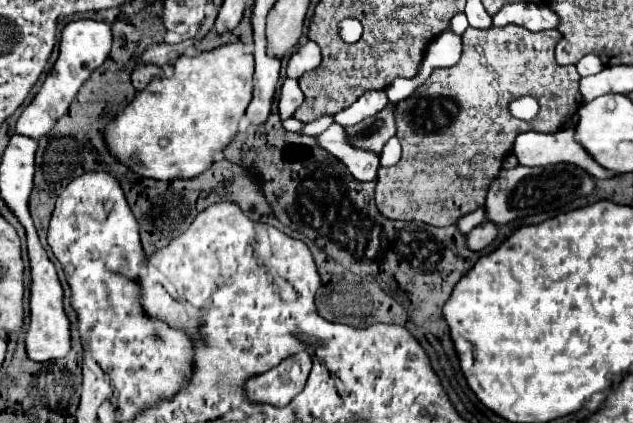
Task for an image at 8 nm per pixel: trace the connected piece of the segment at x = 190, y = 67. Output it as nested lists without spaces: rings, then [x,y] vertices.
[[[243,42],[223,44],[195,58],[181,56],[175,62],[173,80],[155,78],[107,126],[107,148],[145,178],[195,178],[213,164],[213,154],[223,152],[237,134],[239,120],[251,102],[251,86],[253,54],[243,50]]]

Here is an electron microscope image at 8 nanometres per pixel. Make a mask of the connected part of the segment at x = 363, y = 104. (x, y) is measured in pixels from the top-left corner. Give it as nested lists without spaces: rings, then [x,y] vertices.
[[[367,90],[355,104],[337,112],[335,122],[341,126],[353,126],[353,124],[361,122],[363,118],[369,118],[369,116],[375,116],[377,112],[381,112],[387,102],[389,102],[389,98],[387,98],[385,90]]]

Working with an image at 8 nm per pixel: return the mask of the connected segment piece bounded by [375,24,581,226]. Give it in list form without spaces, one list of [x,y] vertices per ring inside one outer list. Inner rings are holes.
[[[503,26],[503,28],[487,28],[487,30],[477,30],[477,28],[467,28],[463,34],[463,54],[461,60],[451,66],[451,68],[435,68],[433,74],[429,76],[429,80],[421,86],[421,90],[417,90],[415,94],[411,94],[409,98],[401,100],[397,106],[397,138],[403,146],[403,156],[399,160],[399,164],[395,164],[393,168],[381,168],[377,174],[377,190],[375,190],[375,200],[377,200],[377,208],[393,220],[419,220],[419,222],[427,222],[433,226],[451,226],[455,224],[459,218],[463,218],[463,214],[473,212],[477,208],[483,206],[485,202],[485,194],[487,194],[487,186],[491,186],[491,182],[497,178],[497,174],[501,172],[501,164],[505,154],[509,154],[513,150],[513,142],[517,138],[517,134],[521,132],[557,132],[565,126],[567,118],[571,114],[577,112],[577,108],[581,106],[581,94],[579,94],[579,72],[575,66],[559,66],[555,62],[555,46],[559,42],[561,34],[557,30],[545,30],[545,32],[529,32],[527,28],[521,26]],[[523,96],[533,96],[539,102],[539,114],[533,120],[519,120],[509,112],[509,102],[523,98]]]

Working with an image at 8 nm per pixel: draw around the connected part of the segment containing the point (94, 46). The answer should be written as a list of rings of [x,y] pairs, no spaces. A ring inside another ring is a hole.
[[[97,20],[69,22],[61,34],[59,58],[53,66],[53,72],[45,78],[33,102],[21,112],[17,120],[17,132],[35,140],[47,134],[55,126],[55,122],[67,112],[67,106],[71,106],[79,88],[83,86],[83,82],[87,82],[91,72],[97,70],[107,60],[107,54],[111,52],[111,44],[113,44],[113,32],[107,22],[97,22]]]

